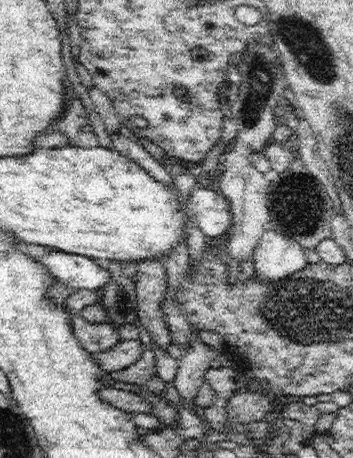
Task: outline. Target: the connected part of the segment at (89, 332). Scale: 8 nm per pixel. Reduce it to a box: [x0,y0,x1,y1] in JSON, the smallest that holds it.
[72,315,121,354]

